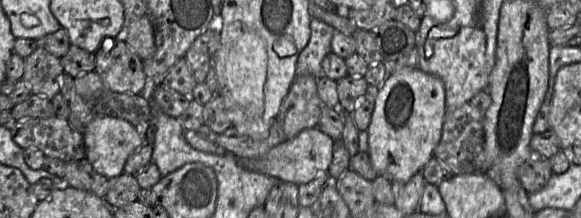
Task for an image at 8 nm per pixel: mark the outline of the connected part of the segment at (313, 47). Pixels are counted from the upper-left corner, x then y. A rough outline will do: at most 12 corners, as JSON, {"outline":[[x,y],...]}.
{"outline":[[312,17],[300,52],[296,77],[322,77],[335,29]]}

